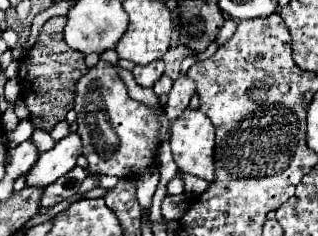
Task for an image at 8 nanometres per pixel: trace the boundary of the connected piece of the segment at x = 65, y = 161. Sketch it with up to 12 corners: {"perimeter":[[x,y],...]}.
{"perimeter":[[78,134],[42,152],[26,174],[26,186],[46,188],[76,166]]}

